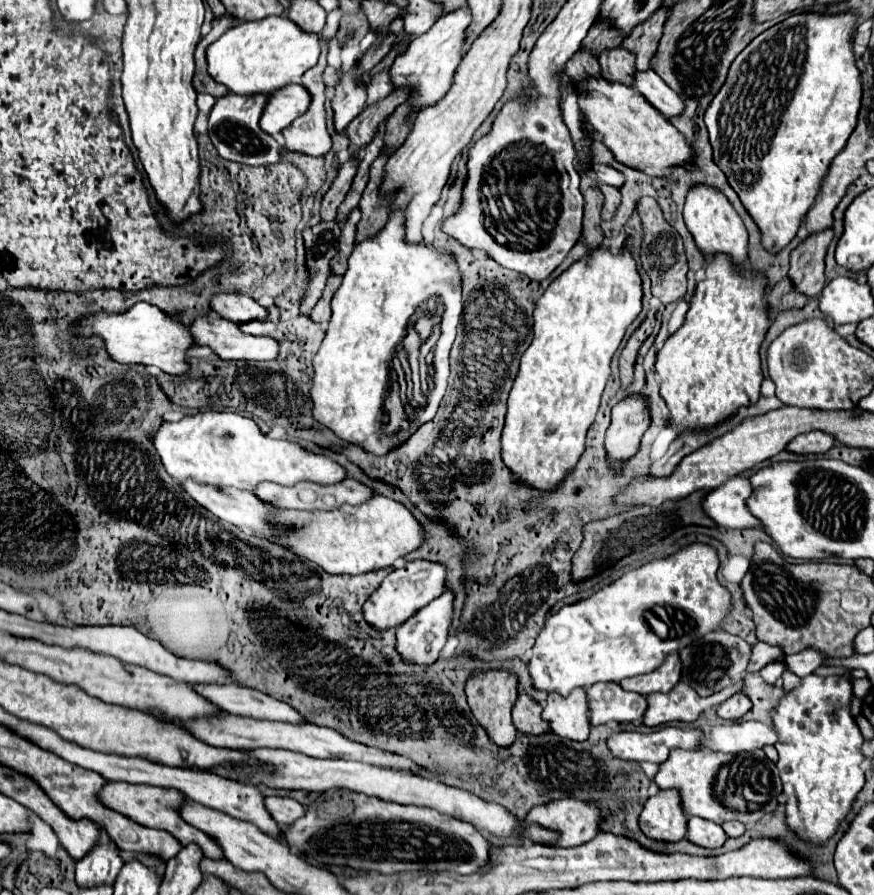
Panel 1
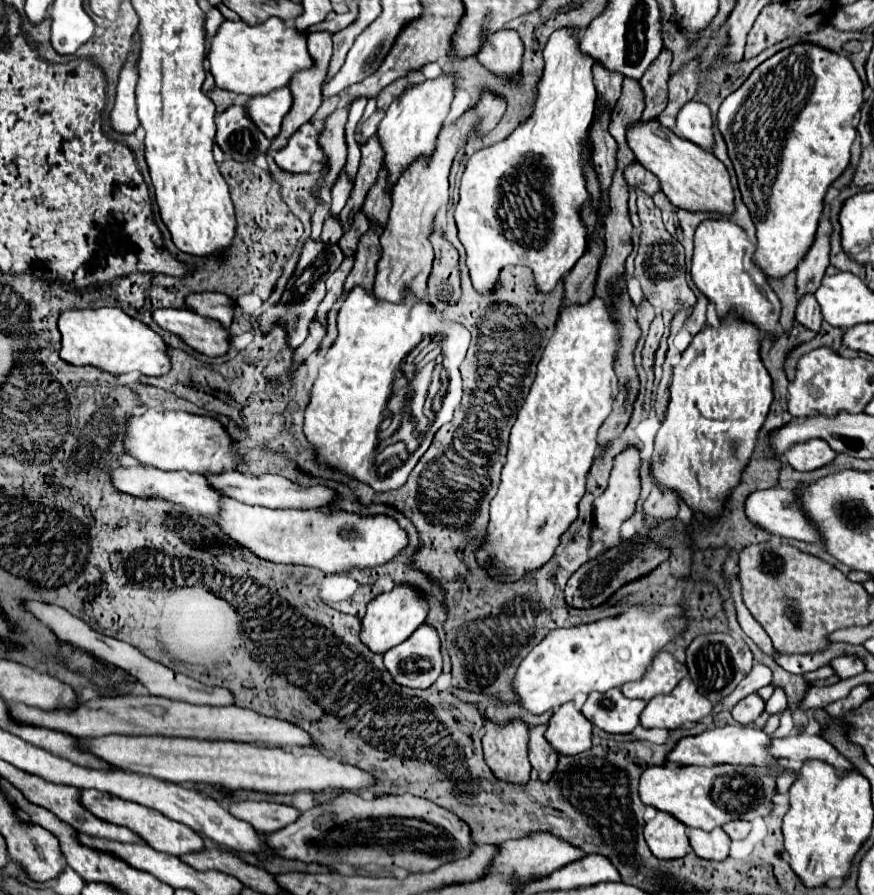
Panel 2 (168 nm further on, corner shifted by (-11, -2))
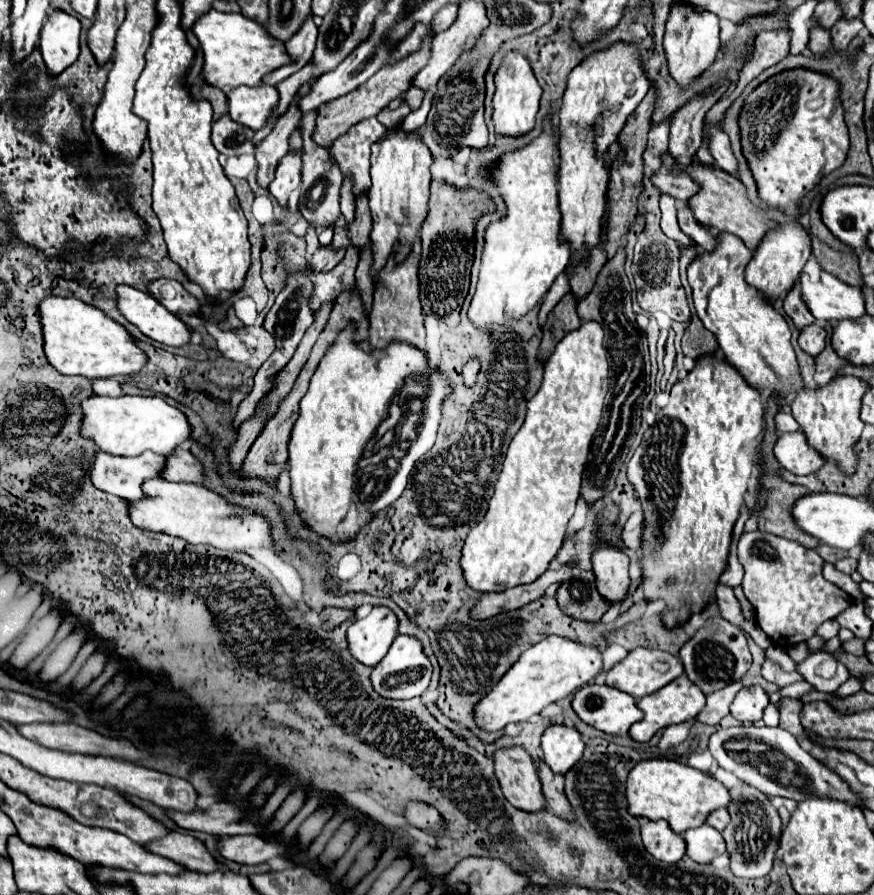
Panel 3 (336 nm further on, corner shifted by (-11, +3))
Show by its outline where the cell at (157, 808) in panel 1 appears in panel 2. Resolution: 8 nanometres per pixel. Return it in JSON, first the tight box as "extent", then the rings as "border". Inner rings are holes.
{"extent":[80,790,204,856],"border":[[[82,790],[80,792],[80,804],[92,812],[96,818],[104,820],[104,822],[110,822],[110,824],[116,824],[116,826],[124,826],[128,830],[132,830],[134,834],[138,834],[150,848],[158,850],[158,852],[166,852],[166,854],[174,854],[174,856],[180,856],[180,854],[188,854],[188,850],[202,850],[204,848],[204,842],[202,838],[188,826],[180,826],[178,822],[172,822],[170,818],[164,818],[160,812],[156,810],[148,810],[146,806],[140,806],[140,804],[134,804],[134,802],[128,802],[128,800],[122,800],[122,798],[116,798],[108,792],[98,792],[98,790]]]}

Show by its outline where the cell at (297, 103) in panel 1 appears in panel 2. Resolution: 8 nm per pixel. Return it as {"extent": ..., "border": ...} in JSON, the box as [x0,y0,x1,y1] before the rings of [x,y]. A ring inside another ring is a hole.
{"extent":[244,88,292,140],"border":[[[280,88],[248,98],[244,110],[246,116],[262,130],[262,134],[272,140],[280,132],[280,122],[288,106],[292,106],[292,94],[288,88]]]}

